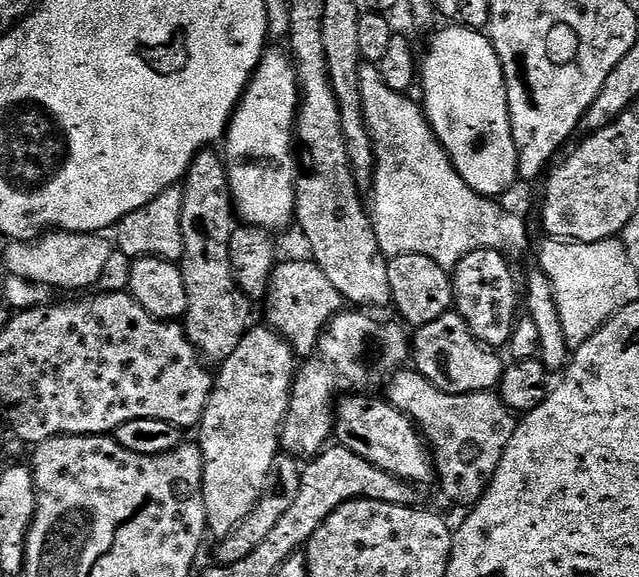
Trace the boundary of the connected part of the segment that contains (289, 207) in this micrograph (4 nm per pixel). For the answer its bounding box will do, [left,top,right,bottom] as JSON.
[223,50,299,234]

